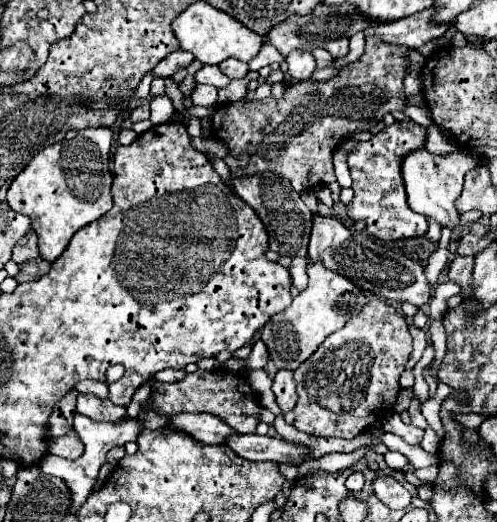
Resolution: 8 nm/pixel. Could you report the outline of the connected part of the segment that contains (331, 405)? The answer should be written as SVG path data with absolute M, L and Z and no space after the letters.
M371 297L369 303L361 309L357 317L353 317L343 329L329 335L317 353L303 361L295 371L297 395L299 401L293 409L295 427L309 435L319 437L345 437L351 439L359 435L369 425L379 425L387 415L393 413L393 403L399 389L399 375L405 371L405 363L411 355L411 333L409 323L403 313L399 313L393 305L379 297Z

